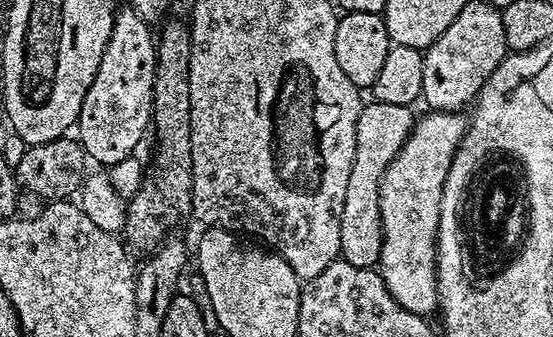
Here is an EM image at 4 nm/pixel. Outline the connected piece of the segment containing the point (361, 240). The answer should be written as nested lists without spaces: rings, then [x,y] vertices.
[[[375,100],[364,103],[357,118],[357,154],[353,154],[353,170],[349,173],[349,187],[345,189],[345,210],[341,210],[339,255],[349,262],[349,266],[375,268],[379,263],[383,241],[379,187],[389,162],[397,158],[415,126],[417,116],[411,111],[408,106],[393,106],[393,102]]]

